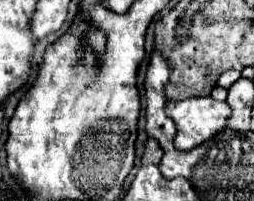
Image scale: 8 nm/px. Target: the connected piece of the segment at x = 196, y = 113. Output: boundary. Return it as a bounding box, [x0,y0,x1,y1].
[165,96,231,152]

